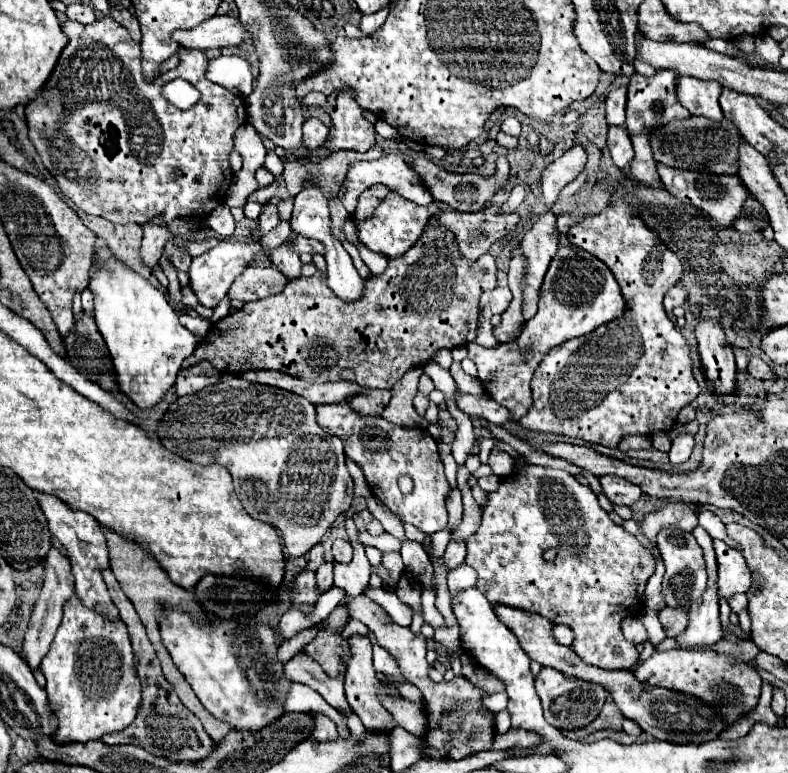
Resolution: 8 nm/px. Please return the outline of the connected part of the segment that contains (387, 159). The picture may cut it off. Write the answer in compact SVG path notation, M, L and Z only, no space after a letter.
M384 154L380 156L378 160L360 160L360 162L352 162L350 168L348 168L348 174L346 174L346 180L338 192L338 200L344 204L344 208L348 210L348 214L352 214L356 210L356 202L358 202L358 196L368 188L368 186L374 186L374 184L386 184L386 186L392 186L392 190L396 190L400 196L404 196L406 200L412 200L416 204L422 204L422 206L428 206L432 202L432 196L428 194L428 190L420 184L416 172L396 154Z

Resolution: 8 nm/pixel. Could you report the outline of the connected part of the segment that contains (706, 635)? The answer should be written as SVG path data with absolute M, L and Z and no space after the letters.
M696 526L692 534L696 536L698 544L704 550L704 560L706 560L706 570L708 570L708 588L702 600L692 604L688 626L680 636L676 636L676 642L680 646L710 648L722 638L722 624L720 624L720 614L718 614L718 588L716 588L716 556L712 548L712 538L702 526Z

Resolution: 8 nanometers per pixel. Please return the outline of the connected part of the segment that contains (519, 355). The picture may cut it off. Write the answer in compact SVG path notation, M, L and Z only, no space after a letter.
M576 246L558 248L542 284L538 312L534 318L524 322L522 334L512 342L498 344L496 348L484 348L470 342L466 346L468 358L478 366L478 378L482 380L486 392L490 392L498 404L506 406L514 420L520 420L532 404L530 382L544 354L560 342L590 334L598 326L624 314L624 310L626 302L620 294L620 286L604 262Z

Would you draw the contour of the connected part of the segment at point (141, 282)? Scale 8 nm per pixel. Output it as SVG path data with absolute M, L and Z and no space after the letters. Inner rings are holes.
M98 246L92 250L92 278L88 290L94 294L94 320L110 350L120 390L140 408L158 404L174 386L182 362L196 350L198 338L178 322L176 310L150 280L120 258L104 258L102 262Z

